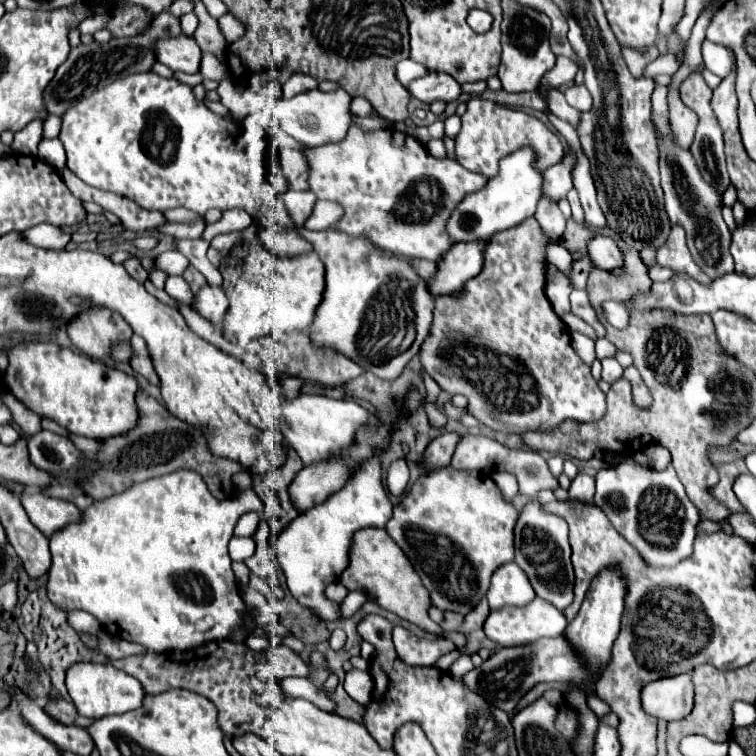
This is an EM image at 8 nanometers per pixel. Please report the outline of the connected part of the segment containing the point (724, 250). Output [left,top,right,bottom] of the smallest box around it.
[652,87,734,277]

